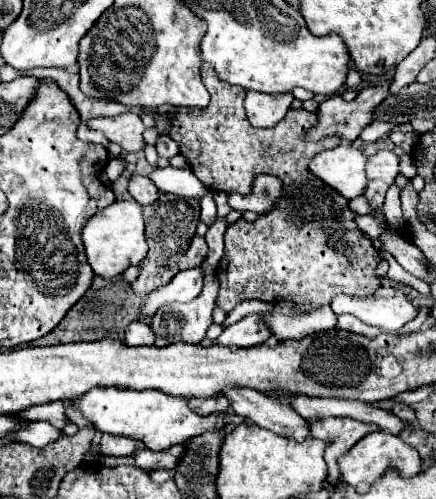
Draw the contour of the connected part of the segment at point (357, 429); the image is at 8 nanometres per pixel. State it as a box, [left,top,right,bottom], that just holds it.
[310,417,378,481]

